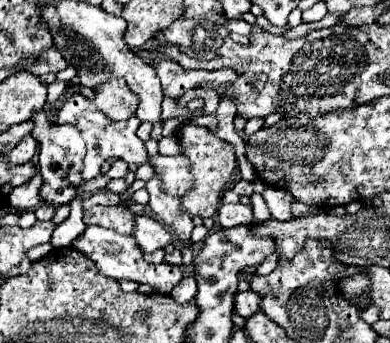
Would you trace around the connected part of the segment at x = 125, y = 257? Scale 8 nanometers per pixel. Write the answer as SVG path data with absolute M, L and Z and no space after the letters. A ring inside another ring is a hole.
M89 225L89 227L85 227L85 231L77 239L73 239L71 247L81 251L85 257L93 259L101 275L107 275L107 277L113 277L113 279L131 279L131 281L137 281L137 283L149 283L159 293L171 293L171 289L183 279L181 269L177 265L169 265L169 263L153 265L153 263L147 263L143 259L143 253L137 247L133 237L119 235L119 233L109 231L109 229Z

